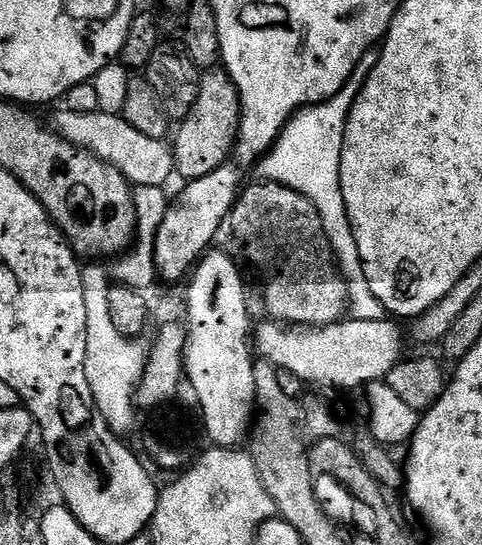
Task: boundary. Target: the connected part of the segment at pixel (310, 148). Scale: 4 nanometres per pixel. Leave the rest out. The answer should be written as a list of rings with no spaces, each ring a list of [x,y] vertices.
[[[370,48],[360,58],[356,70],[348,78],[348,82],[330,100],[322,104],[311,104],[295,112],[294,116],[286,123],[284,130],[278,135],[274,147],[259,159],[256,172],[259,172],[263,181],[272,184],[283,184],[300,193],[320,214],[324,222],[324,230],[328,242],[334,251],[334,259],[338,261],[338,268],[342,277],[346,279],[346,299],[348,312],[353,319],[364,322],[376,322],[387,319],[386,308],[372,294],[368,286],[368,278],[364,274],[364,266],[360,262],[360,252],[356,250],[356,236],[352,234],[352,226],[348,222],[348,214],[344,206],[344,194],[340,190],[340,158],[344,146],[344,130],[346,119],[354,105],[358,91],[364,86],[368,74],[376,66],[379,49]]]

